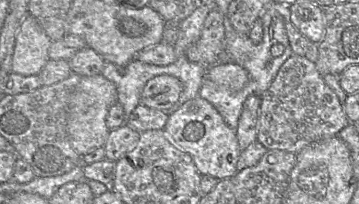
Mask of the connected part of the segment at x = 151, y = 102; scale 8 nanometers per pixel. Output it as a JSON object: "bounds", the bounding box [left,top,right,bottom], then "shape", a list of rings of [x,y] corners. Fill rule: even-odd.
{"bounds":[140,75,181,111],"shape":[[[158,75],[147,81],[140,103],[151,109],[167,111],[178,101],[181,92],[179,79],[171,75]]]}

